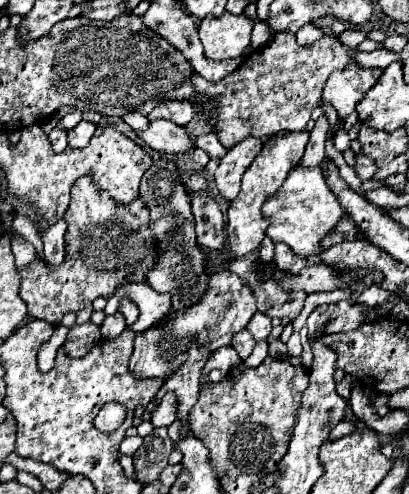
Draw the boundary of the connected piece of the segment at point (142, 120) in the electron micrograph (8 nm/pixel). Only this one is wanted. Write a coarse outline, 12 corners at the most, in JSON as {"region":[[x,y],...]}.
{"region":[[138,112],[126,114],[122,120],[136,132],[148,128],[148,118]]}

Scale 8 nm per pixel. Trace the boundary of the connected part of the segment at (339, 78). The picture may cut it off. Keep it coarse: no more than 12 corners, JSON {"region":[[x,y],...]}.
{"region":[[356,64],[334,72],[322,98],[346,118],[382,68]]}

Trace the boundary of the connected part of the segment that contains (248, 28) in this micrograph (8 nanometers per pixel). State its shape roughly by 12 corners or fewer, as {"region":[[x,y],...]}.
{"region":[[244,14],[202,18],[206,58],[226,60],[250,46]]}

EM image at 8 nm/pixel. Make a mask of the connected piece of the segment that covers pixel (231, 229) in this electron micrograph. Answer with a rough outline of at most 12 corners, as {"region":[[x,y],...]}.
{"region":[[308,132],[272,136],[242,176],[228,208],[226,246],[256,250],[262,204],[300,162]]}

